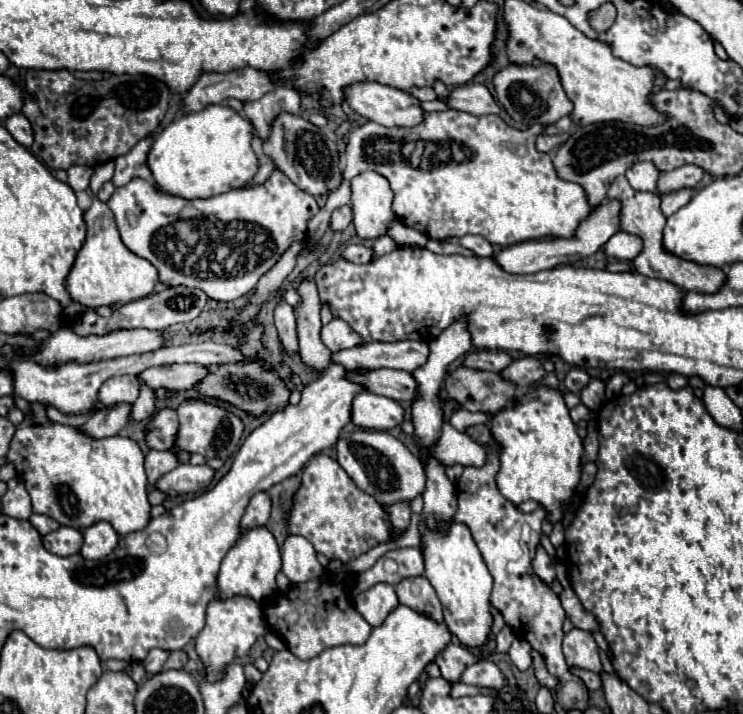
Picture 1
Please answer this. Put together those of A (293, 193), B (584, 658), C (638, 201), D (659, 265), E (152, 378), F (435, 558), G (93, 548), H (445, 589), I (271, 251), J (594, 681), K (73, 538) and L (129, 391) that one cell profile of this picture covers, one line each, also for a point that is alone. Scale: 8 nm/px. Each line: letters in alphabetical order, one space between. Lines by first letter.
A I
B
C D
E
F H
G
J
K
L

